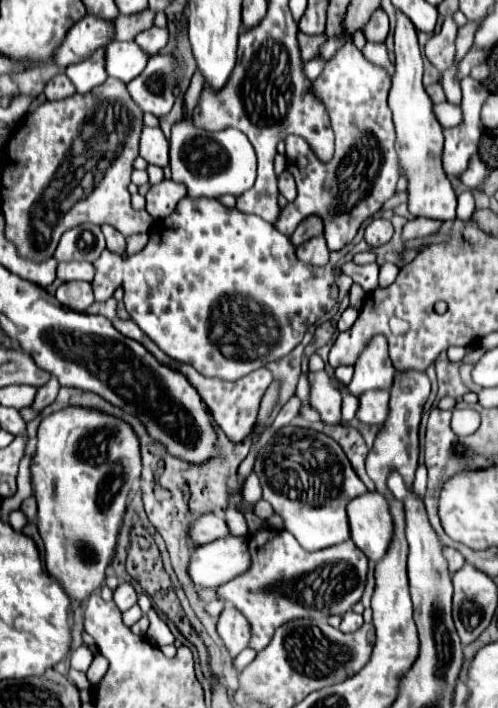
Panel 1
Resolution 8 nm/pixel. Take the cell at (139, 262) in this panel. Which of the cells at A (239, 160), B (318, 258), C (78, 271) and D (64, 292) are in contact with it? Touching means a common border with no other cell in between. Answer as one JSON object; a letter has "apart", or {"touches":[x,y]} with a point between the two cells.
{"A":{"touches":[202,197]},"B":{"touches":[307,263]},"C":"apart","D":"apart"}

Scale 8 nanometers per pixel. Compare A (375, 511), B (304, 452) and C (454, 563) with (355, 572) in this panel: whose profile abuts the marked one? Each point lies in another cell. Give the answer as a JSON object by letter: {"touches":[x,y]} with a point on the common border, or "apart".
{"A":{"touches":[359,548]},"B":{"touches":[309,550]},"C":"apart"}

